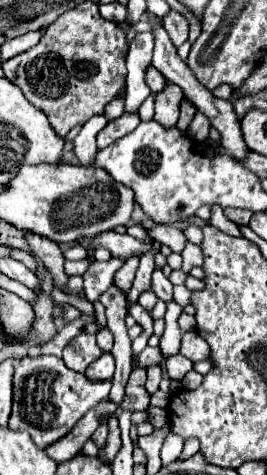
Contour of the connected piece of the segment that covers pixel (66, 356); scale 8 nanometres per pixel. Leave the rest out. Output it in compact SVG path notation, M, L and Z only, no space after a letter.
M81 330L63 350L63 360L69 368L75 368L77 372L85 372L87 366L97 360L103 354L103 350L95 344L95 336Z

